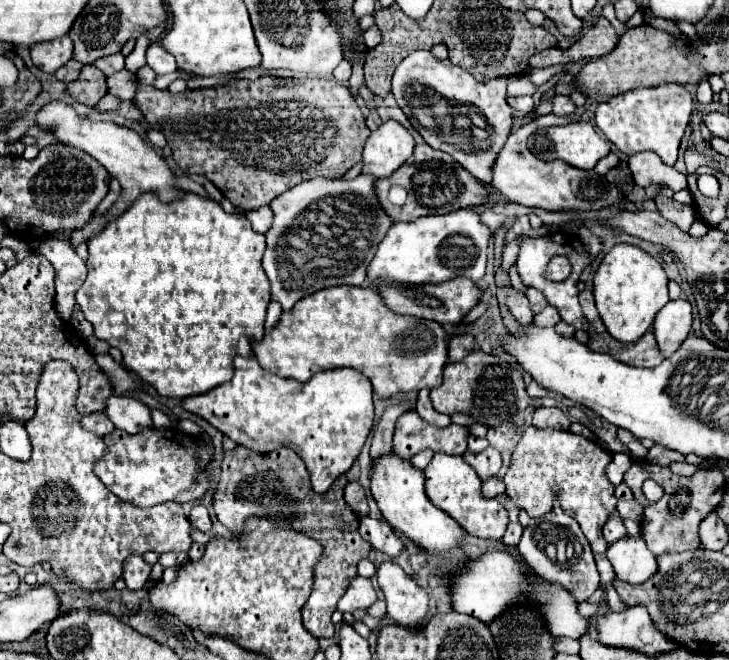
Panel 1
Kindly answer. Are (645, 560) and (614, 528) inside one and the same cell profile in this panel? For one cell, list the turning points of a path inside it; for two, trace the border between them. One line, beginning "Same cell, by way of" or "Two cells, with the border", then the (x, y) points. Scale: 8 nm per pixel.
Two cells, with the border (609, 545), (612, 545), (614, 544), (614, 542), (617, 542), (618, 540), (621, 540), (622, 538), (625, 538), (629, 535)

